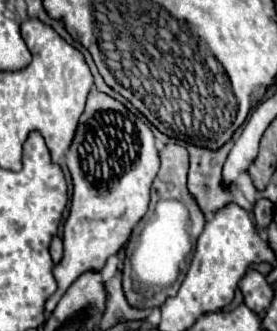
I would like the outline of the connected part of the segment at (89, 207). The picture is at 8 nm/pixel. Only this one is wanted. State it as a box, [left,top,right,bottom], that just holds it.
[45,88,159,312]

